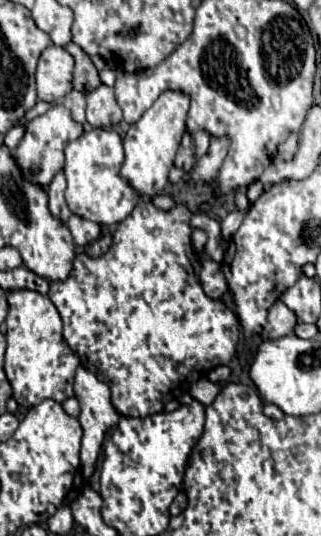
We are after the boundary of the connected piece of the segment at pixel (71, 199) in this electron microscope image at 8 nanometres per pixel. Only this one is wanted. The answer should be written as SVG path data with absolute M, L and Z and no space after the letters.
M90 129L76 141L70 141L64 149L66 165L64 175L68 181L66 189L66 203L70 211L78 217L94 221L98 225L116 225L132 213L138 203L136 191L118 175L124 153L122 153L122 139L116 131L108 129Z

